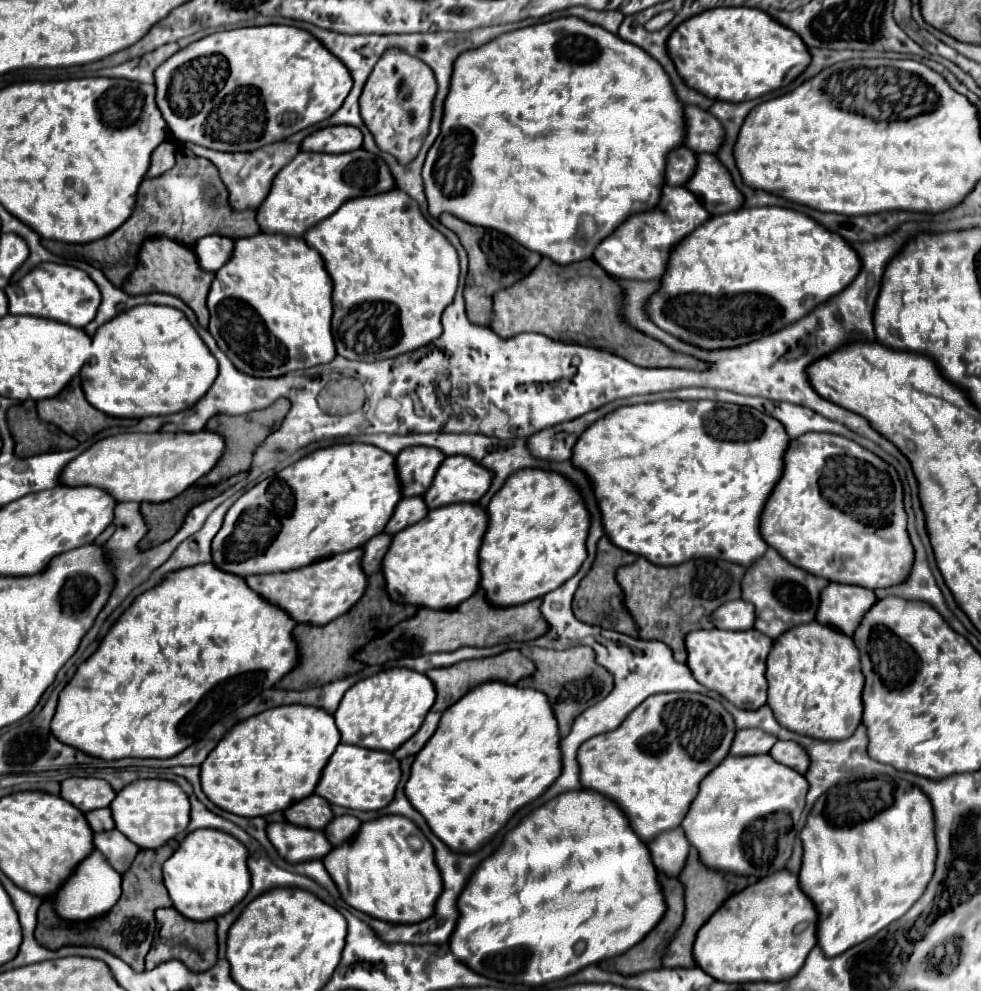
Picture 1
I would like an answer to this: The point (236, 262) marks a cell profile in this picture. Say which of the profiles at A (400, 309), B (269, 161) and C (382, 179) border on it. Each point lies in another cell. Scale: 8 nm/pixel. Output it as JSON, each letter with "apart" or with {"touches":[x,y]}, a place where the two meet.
{"A":{"touches":[331,291]},"B":"apart","C":{"touches":[282,234]}}

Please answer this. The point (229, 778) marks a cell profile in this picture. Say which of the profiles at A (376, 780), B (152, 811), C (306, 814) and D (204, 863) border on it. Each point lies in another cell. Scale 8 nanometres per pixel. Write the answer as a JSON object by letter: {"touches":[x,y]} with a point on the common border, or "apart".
{"A":{"touches":[324,766]},"B":"apart","C":{"touches":[297,800]},"D":"apart"}

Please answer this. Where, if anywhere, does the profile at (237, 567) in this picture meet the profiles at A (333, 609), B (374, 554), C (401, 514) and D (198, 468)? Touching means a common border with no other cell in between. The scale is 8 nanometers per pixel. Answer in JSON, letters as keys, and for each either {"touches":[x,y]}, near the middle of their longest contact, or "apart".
{"A":{"touches":[306,565]},"B":{"touches":[372,537]},"C":{"touches":[392,514]},"D":"apart"}

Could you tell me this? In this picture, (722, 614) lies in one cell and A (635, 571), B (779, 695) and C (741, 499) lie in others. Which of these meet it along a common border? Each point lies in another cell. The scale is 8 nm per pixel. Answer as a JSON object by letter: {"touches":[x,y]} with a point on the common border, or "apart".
{"A":{"touches":[719,606]},"B":"apart","C":"apart"}

